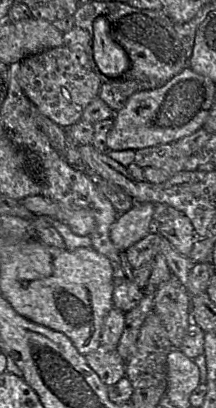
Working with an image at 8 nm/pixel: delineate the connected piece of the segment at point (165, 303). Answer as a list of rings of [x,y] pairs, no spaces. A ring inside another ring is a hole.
[[[175,277],[162,283],[155,291],[153,311],[160,317],[173,349],[180,349],[190,324],[190,295]]]

